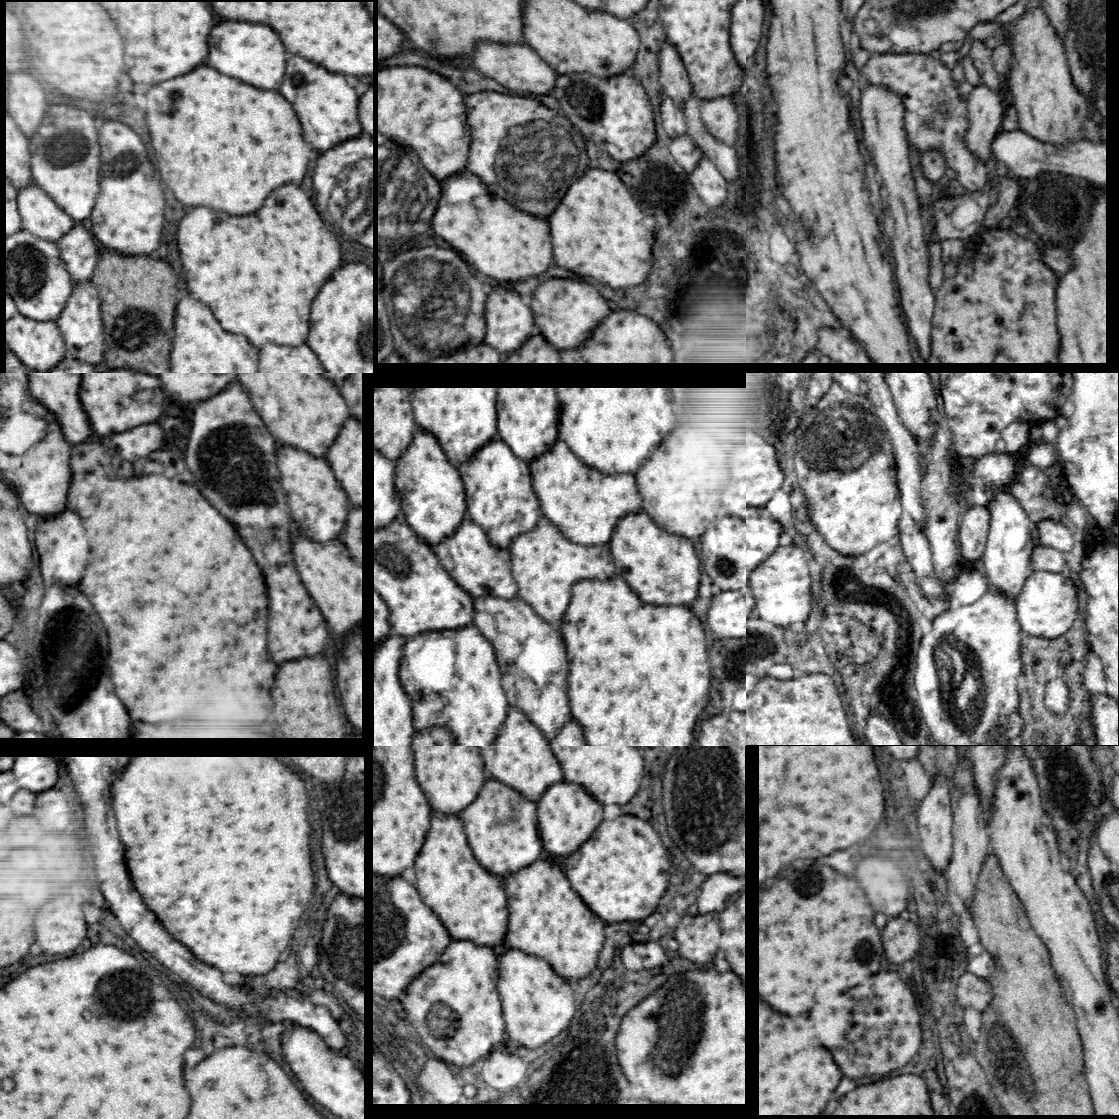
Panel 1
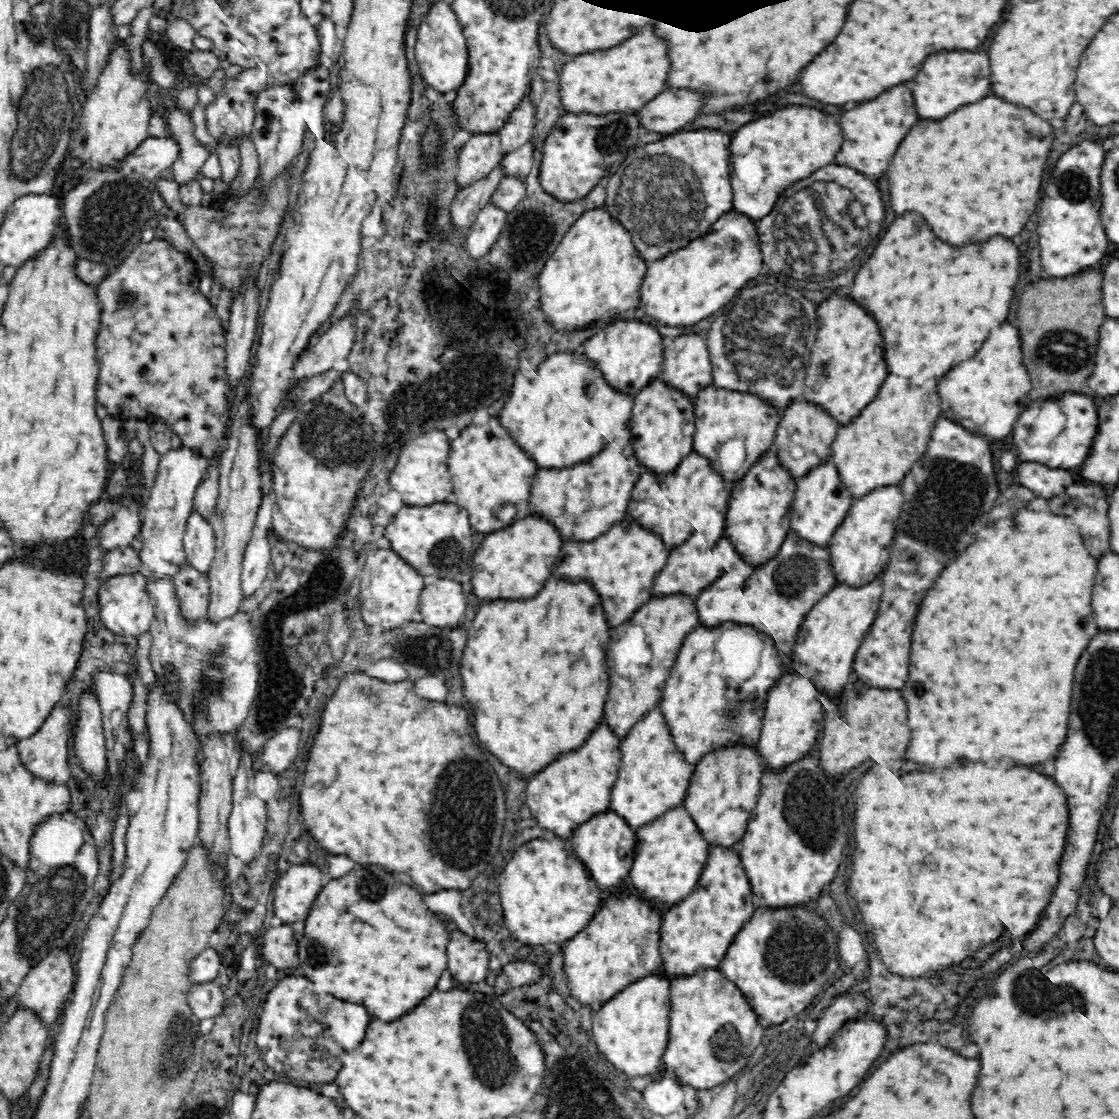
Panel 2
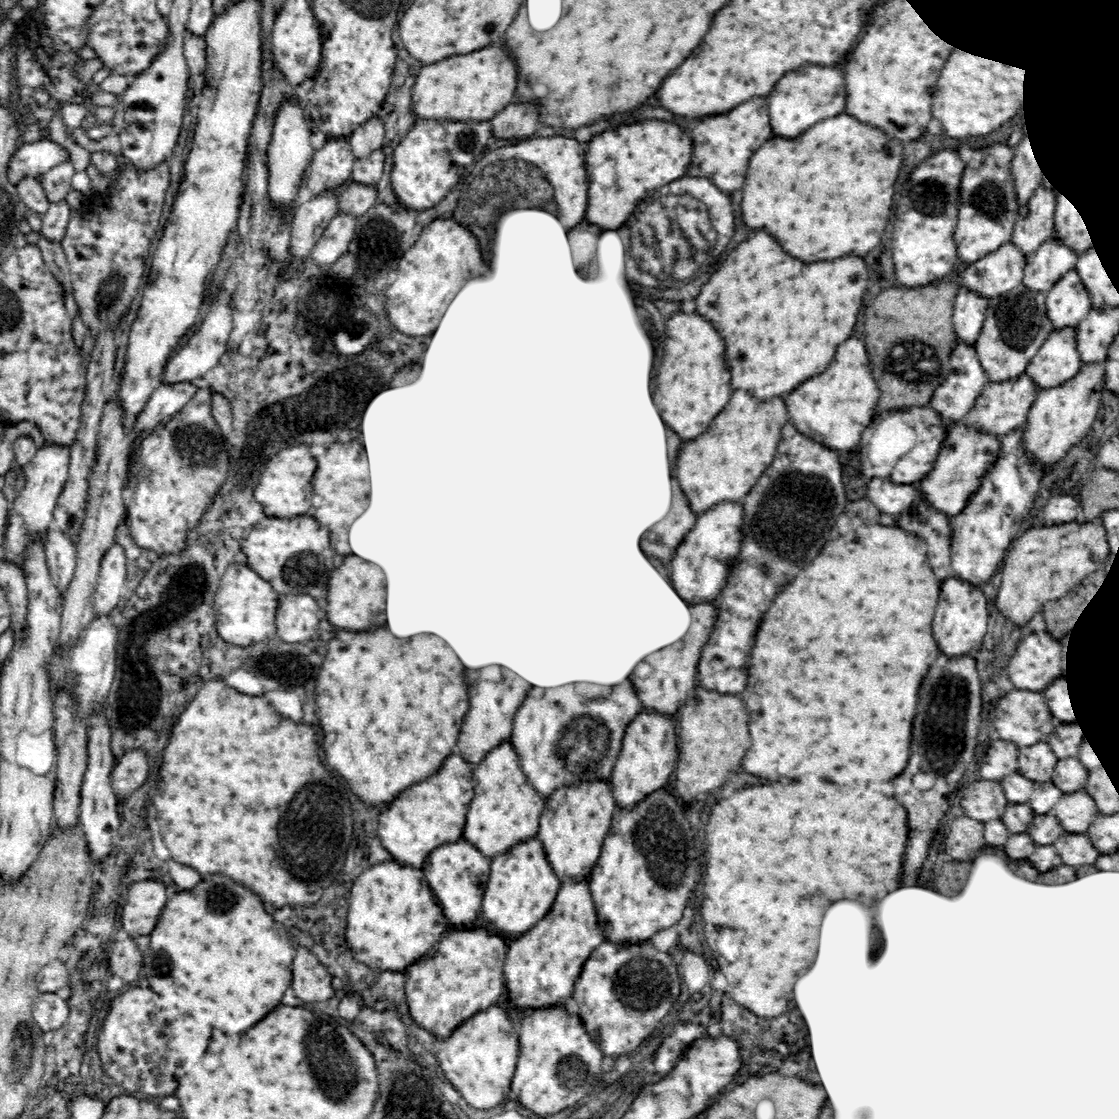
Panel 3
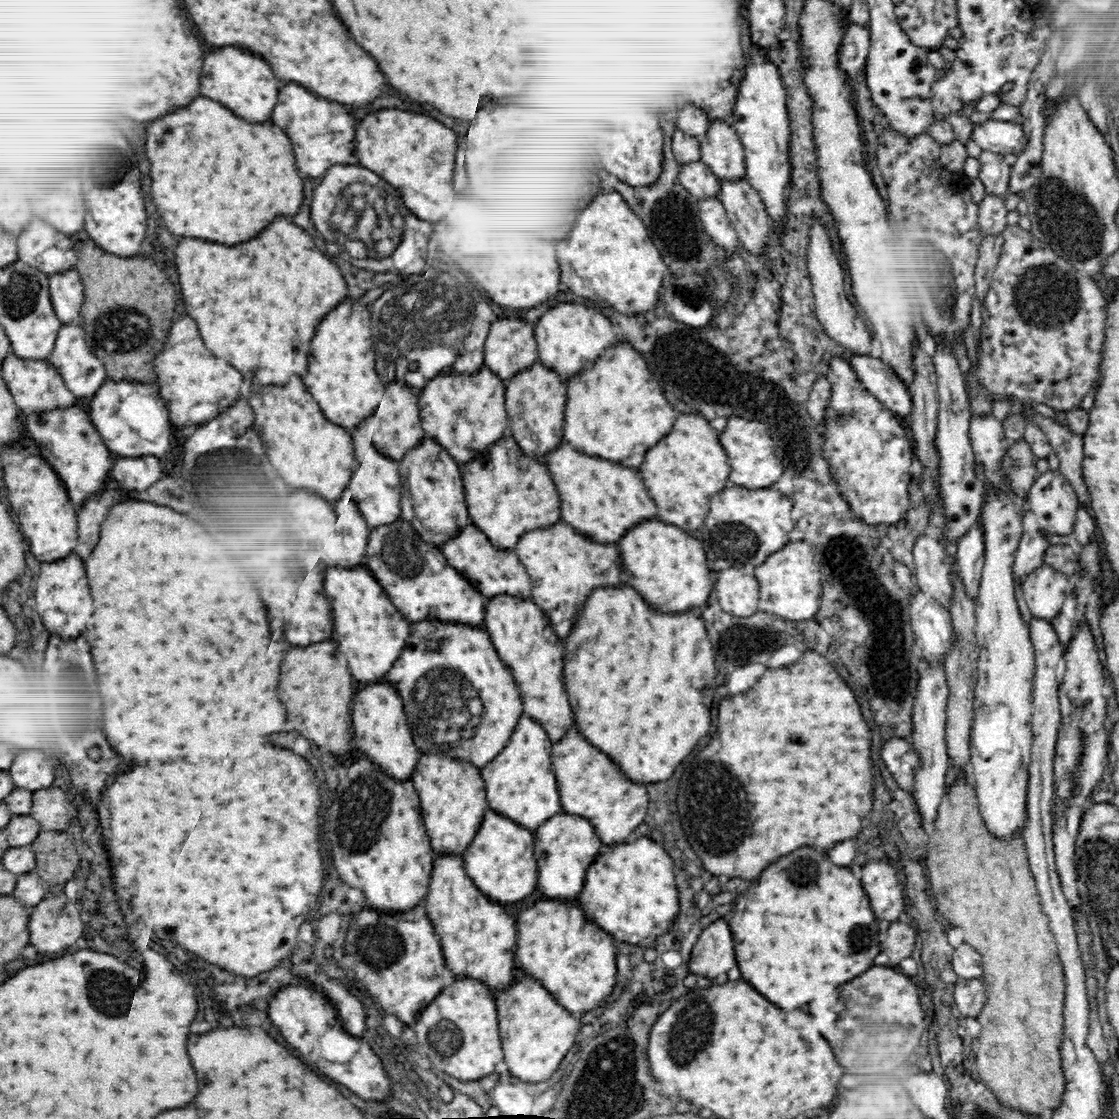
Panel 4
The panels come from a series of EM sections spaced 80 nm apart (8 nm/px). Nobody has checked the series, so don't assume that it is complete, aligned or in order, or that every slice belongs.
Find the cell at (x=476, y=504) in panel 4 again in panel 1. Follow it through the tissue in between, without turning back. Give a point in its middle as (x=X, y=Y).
(x=499, y=497)

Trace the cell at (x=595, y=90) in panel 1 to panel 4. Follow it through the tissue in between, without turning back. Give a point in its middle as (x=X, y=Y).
(x=628, y=140)

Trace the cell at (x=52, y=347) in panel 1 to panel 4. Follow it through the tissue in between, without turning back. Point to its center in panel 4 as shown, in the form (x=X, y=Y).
(x=37, y=387)

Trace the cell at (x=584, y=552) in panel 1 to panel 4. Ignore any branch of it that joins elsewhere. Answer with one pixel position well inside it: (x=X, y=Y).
(x=563, y=566)

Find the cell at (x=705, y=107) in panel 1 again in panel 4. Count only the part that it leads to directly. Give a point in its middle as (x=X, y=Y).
(x=721, y=152)

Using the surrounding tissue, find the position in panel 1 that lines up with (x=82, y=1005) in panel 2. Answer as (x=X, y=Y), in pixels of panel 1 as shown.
(x=1098, y=1003)

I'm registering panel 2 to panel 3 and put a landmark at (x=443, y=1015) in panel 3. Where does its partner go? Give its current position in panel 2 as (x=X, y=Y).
(x=597, y=995)

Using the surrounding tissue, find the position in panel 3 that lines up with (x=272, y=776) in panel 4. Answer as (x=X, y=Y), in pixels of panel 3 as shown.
(x=755, y=822)

